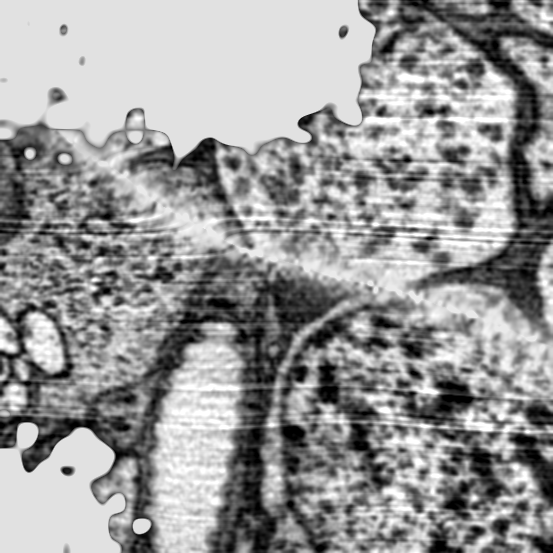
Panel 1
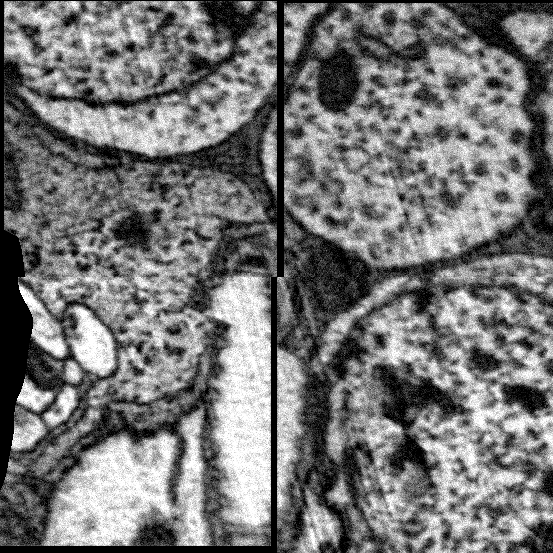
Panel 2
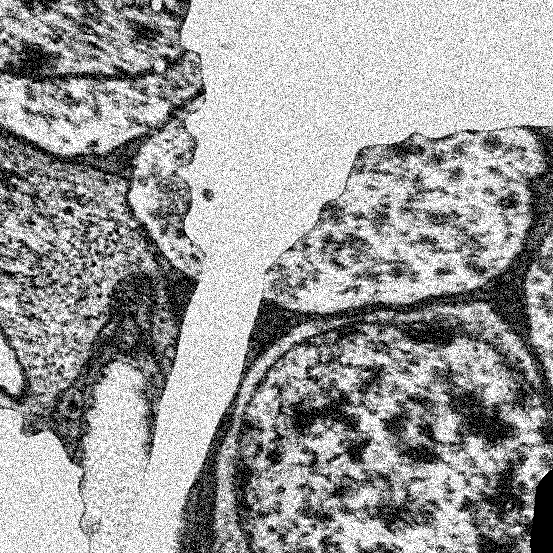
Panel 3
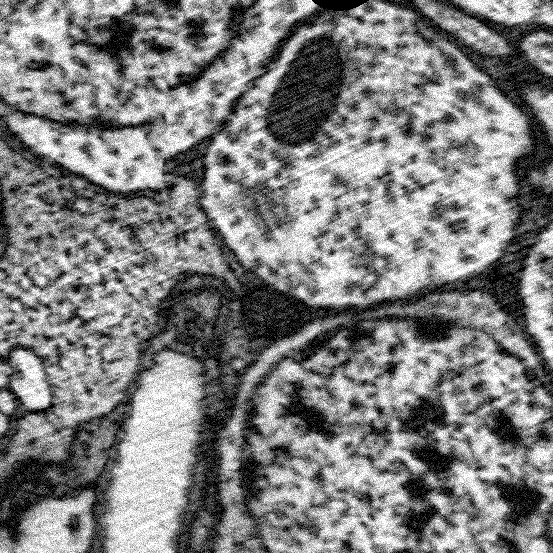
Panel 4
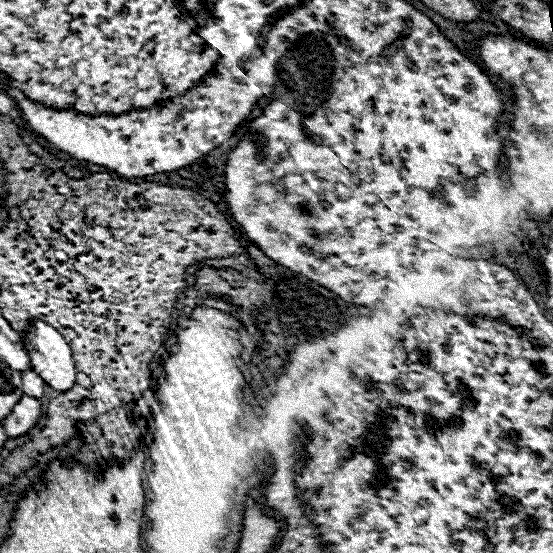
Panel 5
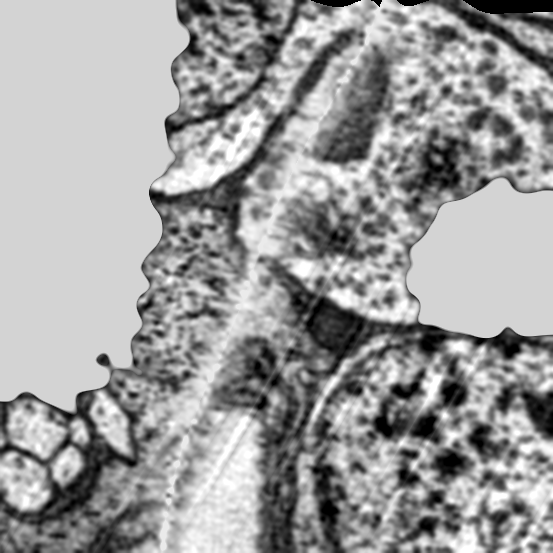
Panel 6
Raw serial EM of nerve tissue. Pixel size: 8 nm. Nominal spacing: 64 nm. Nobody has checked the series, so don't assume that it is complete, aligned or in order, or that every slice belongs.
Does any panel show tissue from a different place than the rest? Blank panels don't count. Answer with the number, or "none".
none

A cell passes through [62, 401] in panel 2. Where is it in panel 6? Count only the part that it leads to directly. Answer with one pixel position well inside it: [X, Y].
[69, 464]

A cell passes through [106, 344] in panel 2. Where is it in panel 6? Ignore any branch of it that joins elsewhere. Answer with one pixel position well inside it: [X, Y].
[110, 422]

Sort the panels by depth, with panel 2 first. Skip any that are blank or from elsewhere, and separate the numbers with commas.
2, 5, 1, 4, 3, 6

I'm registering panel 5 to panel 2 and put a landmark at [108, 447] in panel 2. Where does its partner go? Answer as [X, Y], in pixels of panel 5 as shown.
[61, 454]

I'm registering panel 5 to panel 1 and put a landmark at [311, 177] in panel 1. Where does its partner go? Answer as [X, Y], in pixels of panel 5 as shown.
[341, 201]

